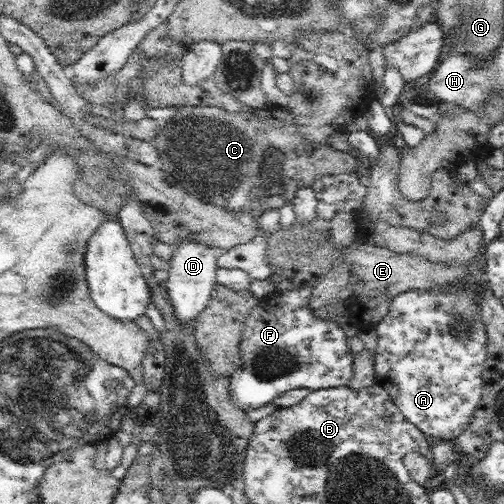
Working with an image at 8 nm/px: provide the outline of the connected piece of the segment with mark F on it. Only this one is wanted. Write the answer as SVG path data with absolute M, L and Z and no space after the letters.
M275 290L260 300L246 318L239 347L242 366L230 375L228 386L232 403L246 414L272 403L287 390L336 388L352 378L354 354L348 348L344 329L332 320L314 316L309 308L312 290Z

